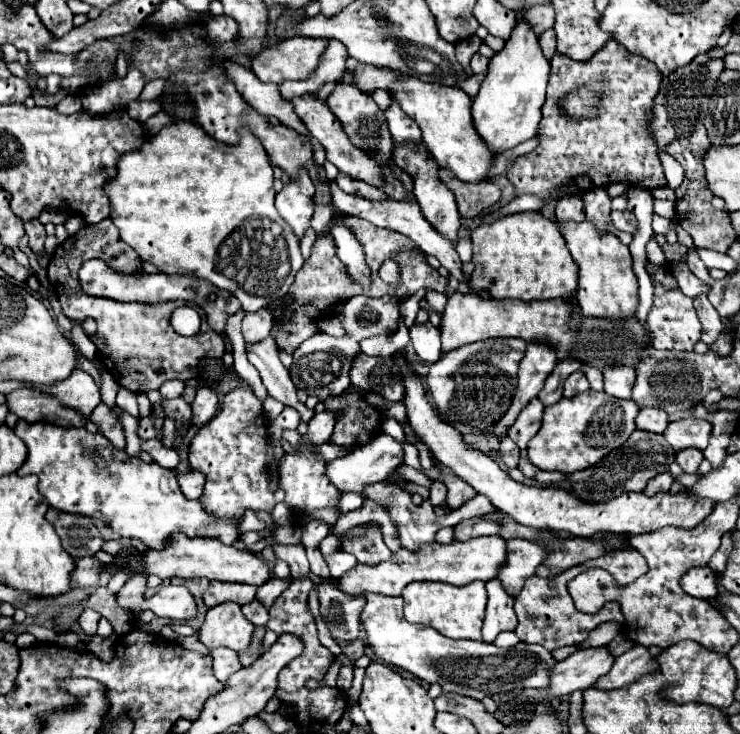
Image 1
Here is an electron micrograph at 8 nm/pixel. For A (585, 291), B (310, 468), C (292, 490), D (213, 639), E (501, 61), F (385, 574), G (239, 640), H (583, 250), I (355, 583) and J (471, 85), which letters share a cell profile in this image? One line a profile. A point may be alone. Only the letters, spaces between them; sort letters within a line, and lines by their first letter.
A H
B C
D G
E
F I
J

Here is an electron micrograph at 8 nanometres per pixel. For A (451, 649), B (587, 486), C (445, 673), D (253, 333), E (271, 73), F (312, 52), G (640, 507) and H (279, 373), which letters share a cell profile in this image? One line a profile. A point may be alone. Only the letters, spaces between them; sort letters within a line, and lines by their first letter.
A C
B
D
E F
G
H

